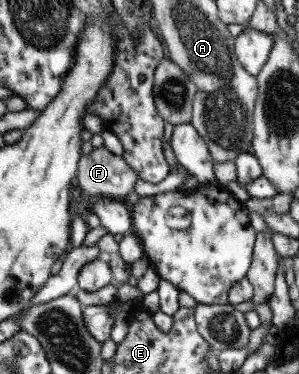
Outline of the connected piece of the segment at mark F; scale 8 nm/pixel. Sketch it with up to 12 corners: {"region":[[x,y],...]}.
{"region":[[104,146],[81,156],[76,189],[122,202],[137,173]]}

